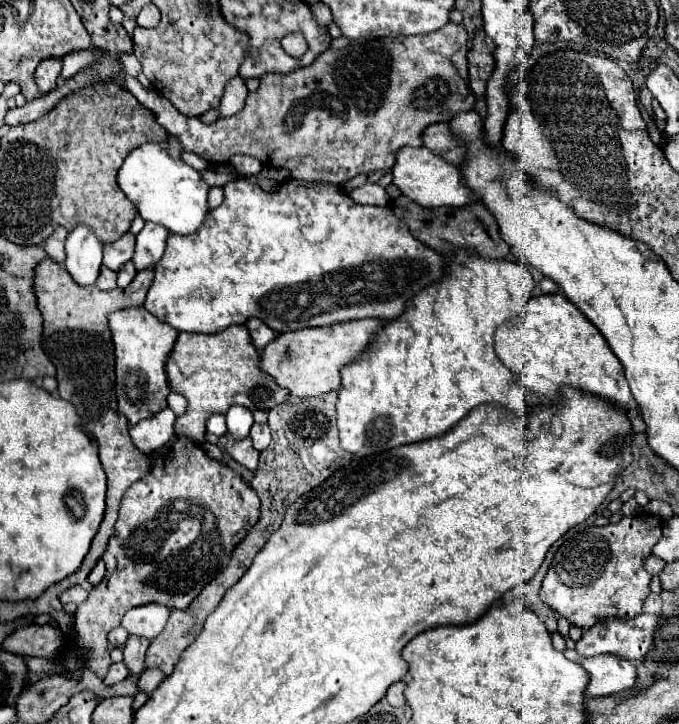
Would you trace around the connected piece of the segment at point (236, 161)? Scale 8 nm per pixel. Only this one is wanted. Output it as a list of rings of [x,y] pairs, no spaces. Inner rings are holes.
[[[237,154],[237,156],[230,159],[229,163],[235,166],[235,170],[239,174],[245,174],[245,176],[259,174],[259,170],[261,170],[261,162],[257,158],[253,158],[253,156]]]

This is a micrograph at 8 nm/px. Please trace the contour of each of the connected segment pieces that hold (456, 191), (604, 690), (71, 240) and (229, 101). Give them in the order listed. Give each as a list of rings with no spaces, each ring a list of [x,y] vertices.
[[[405,146],[397,152],[397,162],[395,162],[395,174],[393,174],[393,184],[413,202],[417,202],[423,208],[439,208],[439,206],[465,206],[473,200],[473,194],[465,190],[461,184],[461,170],[453,164],[443,162],[443,158],[435,156],[431,150],[421,148],[411,148]]]
[[[587,658],[581,666],[589,674],[589,684],[585,688],[587,698],[611,696],[635,686],[635,666],[625,658]]]
[[[77,226],[65,240],[65,268],[79,286],[93,286],[103,258],[103,244],[87,226]]]
[[[235,76],[227,82],[225,86],[225,94],[221,98],[221,104],[219,104],[219,118],[227,118],[227,116],[233,116],[237,114],[239,110],[243,110],[245,106],[245,98],[247,98],[247,86],[245,86],[245,80],[241,76]]]

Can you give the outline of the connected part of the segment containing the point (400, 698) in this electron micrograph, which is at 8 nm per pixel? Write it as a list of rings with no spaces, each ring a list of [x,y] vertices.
[[[395,682],[395,684],[387,690],[387,694],[385,694],[387,702],[389,702],[391,706],[405,706],[403,690],[405,690],[405,682]]]

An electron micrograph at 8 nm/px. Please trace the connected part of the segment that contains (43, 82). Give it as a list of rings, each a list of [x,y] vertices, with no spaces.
[[[45,58],[35,70],[35,82],[41,94],[51,92],[57,86],[57,78],[61,74],[61,58]]]

